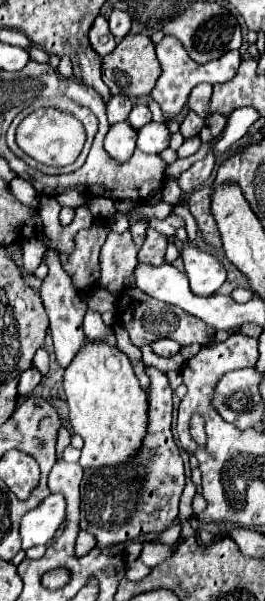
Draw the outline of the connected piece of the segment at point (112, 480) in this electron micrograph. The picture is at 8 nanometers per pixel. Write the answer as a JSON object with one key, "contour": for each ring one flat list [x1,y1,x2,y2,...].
{"contour":[[147,367,147,375,151,379,149,389,149,427,143,441,143,455,135,459,135,467,99,467,99,471,85,471,83,483,81,483,81,521,79,527,95,535,97,547,113,547,117,543,125,543,131,539,137,539,139,535,147,533,161,533,179,515,179,499,185,487,185,471,183,471,183,459,179,455,179,449,171,435,171,395,173,389,167,381,167,375,159,369]]}

